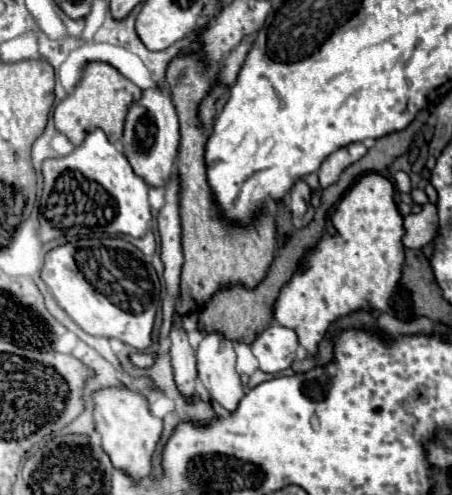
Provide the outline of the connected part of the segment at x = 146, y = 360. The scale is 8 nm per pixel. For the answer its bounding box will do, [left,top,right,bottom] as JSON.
[129,351,155,369]

